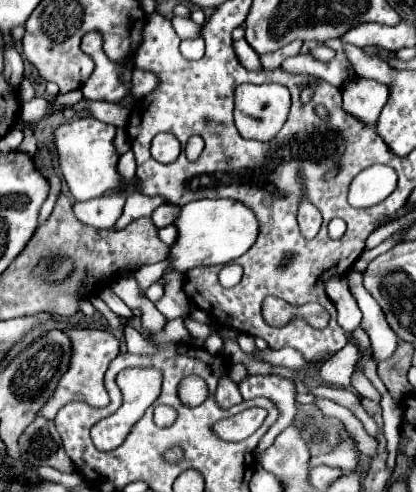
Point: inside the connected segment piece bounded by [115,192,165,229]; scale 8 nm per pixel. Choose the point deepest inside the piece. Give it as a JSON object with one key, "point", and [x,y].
{"point":[137,205]}

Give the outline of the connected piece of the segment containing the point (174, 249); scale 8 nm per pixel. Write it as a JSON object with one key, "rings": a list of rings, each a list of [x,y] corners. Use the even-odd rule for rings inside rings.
{"rings":[[[199,199],[193,203],[187,203],[175,223],[177,227],[177,239],[169,249],[169,255],[155,263],[155,265],[145,265],[135,273],[135,279],[139,279],[141,289],[145,291],[149,285],[153,285],[157,279],[161,279],[167,269],[187,273],[189,269],[195,267],[209,267],[209,265],[225,265],[231,263],[233,259],[241,257],[253,243],[259,233],[257,219],[251,209],[247,209],[239,201],[231,199]]]}

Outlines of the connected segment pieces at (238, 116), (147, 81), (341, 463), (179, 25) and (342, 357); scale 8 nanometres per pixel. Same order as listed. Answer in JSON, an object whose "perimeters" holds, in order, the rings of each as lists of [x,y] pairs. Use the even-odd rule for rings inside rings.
{"perimeters":[[[[239,85],[235,89],[235,125],[245,139],[271,143],[283,127],[289,113],[291,97],[283,85]]],[[[133,69],[131,93],[135,95],[135,99],[147,97],[157,87],[159,87],[159,77],[155,77],[155,73],[149,73],[149,71],[143,71],[143,69]]],[[[349,431],[341,433],[341,439],[337,447],[333,447],[327,455],[317,455],[309,461],[309,467],[315,465],[329,465],[329,467],[339,467],[345,471],[355,471],[361,467],[361,453],[357,451],[357,441]]],[[[175,17],[173,29],[181,39],[196,39],[200,37],[201,25],[197,25],[190,17]]],[[[348,343],[345,347],[339,350],[335,355],[331,355],[329,359],[325,359],[321,363],[321,379],[329,385],[335,385],[335,387],[345,387],[345,389],[351,389],[349,387],[349,377],[355,369],[359,361],[358,349]]]]}

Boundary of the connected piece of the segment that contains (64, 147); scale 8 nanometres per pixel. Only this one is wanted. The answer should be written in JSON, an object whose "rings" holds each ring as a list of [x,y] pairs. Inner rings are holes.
{"rings":[[[93,117],[63,123],[53,131],[53,149],[57,151],[59,167],[75,201],[87,201],[103,195],[109,189],[119,187],[119,173],[117,173],[119,157],[115,157],[113,144],[115,131],[115,125],[101,123]]]}

